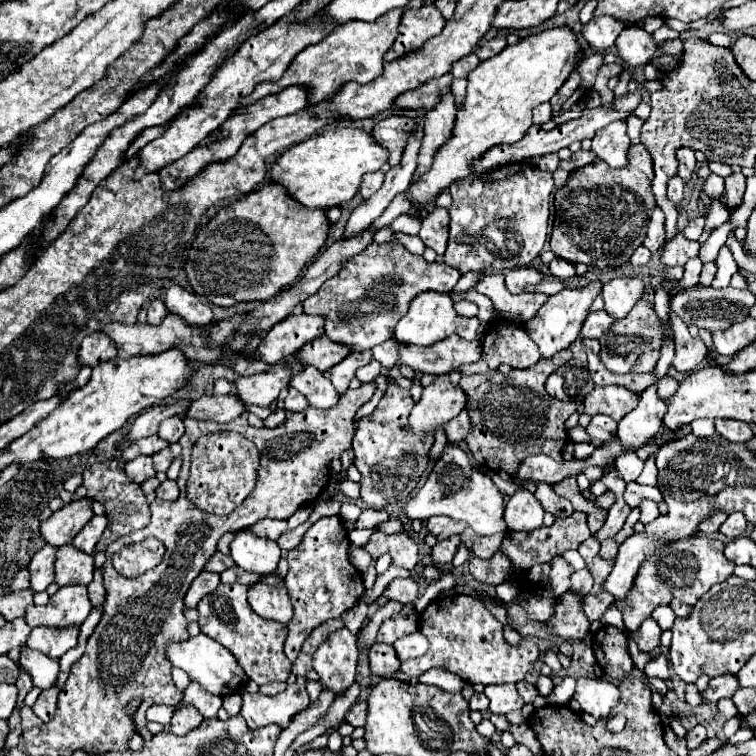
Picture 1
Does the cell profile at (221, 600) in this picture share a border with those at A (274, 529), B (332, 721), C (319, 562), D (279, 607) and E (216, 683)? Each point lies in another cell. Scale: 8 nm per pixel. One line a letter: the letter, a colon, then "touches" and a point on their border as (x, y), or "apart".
A: apart
B: apart
C: touches (283, 646)
D: touches (258, 613)
E: touches (229, 651)

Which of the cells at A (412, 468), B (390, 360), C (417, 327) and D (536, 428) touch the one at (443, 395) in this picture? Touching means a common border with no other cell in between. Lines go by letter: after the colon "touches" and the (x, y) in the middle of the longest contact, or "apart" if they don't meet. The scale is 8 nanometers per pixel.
A: touches (410, 424)
B: apart
C: apart
D: touches (465, 395)

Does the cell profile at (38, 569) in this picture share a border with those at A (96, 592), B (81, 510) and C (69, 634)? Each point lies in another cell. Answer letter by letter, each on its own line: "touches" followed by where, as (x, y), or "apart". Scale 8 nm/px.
A: apart
B: touches (51, 545)
C: apart

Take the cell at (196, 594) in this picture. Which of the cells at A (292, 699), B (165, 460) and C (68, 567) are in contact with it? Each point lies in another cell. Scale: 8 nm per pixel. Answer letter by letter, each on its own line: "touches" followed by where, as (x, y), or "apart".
A: apart
B: apart
C: apart

